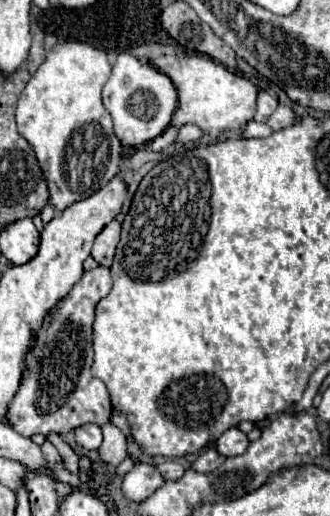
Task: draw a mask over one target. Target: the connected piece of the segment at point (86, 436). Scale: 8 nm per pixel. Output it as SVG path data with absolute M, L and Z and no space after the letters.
M86 423L86 425L78 427L78 429L74 431L74 435L76 435L76 443L78 443L80 447L88 449L88 451L90 451L90 449L100 449L100 445L102 445L102 431L100 431L98 425Z

